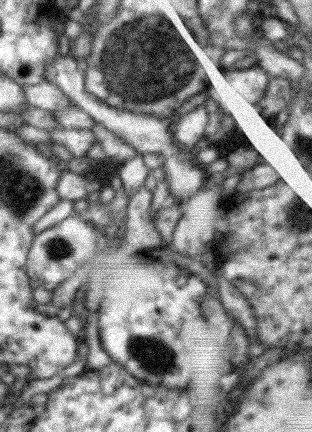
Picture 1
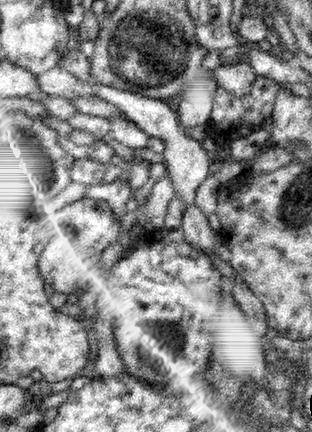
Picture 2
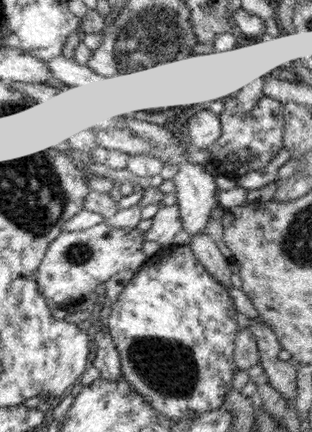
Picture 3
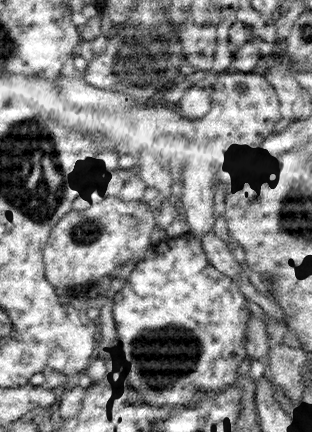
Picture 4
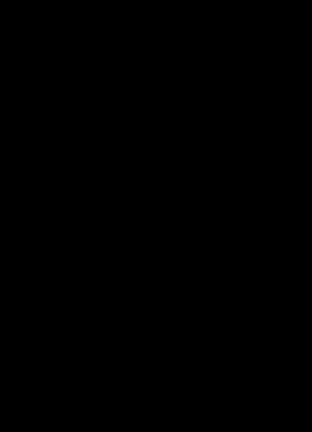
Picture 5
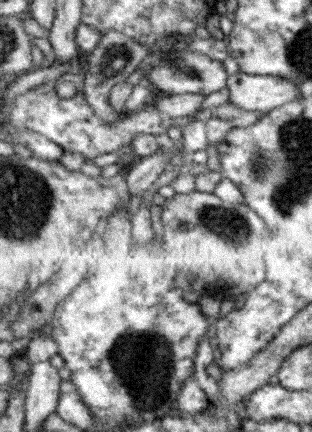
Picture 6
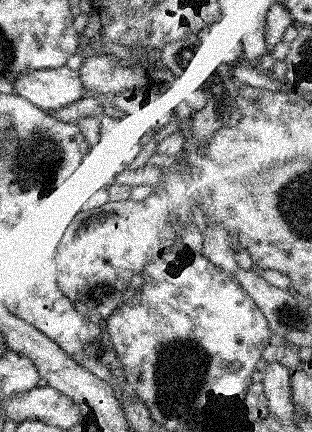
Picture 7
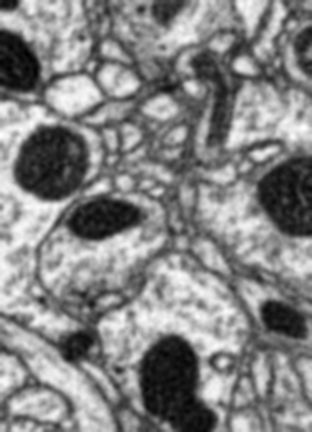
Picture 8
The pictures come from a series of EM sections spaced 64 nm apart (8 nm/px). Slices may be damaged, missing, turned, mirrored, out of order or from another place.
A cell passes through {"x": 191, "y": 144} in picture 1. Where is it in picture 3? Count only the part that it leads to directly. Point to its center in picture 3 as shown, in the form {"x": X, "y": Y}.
{"x": 204, "y": 130}

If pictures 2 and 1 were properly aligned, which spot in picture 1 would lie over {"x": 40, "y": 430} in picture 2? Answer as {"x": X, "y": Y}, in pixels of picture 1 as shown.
{"x": 32, "y": 426}

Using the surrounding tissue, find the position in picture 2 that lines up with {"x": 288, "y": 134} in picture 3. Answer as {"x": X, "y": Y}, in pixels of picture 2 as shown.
{"x": 279, "y": 106}

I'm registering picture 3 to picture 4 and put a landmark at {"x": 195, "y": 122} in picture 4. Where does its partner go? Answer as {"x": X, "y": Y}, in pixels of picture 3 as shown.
{"x": 205, "y": 143}

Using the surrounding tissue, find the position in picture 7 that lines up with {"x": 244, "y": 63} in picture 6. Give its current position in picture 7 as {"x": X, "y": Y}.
{"x": 57, "y": 58}

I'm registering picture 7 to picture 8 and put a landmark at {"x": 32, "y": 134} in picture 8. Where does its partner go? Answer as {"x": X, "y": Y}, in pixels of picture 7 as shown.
{"x": 17, "y": 129}

